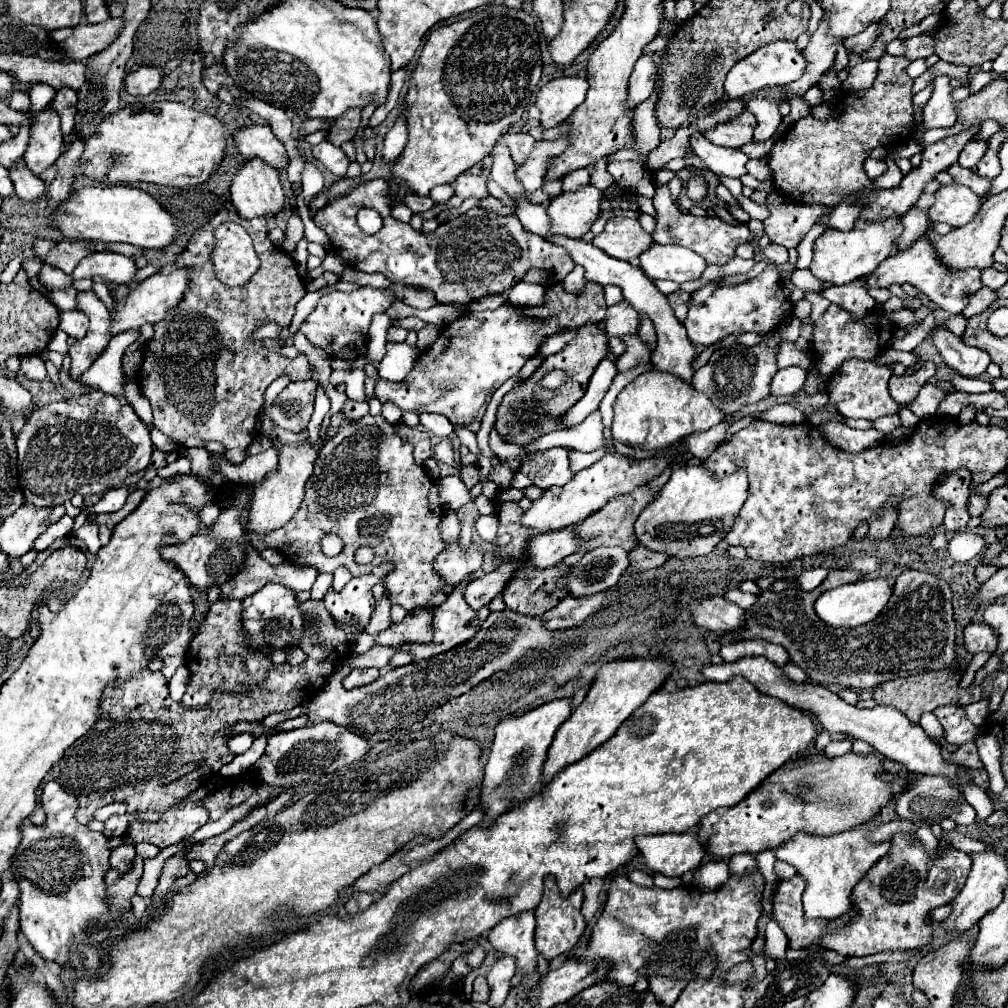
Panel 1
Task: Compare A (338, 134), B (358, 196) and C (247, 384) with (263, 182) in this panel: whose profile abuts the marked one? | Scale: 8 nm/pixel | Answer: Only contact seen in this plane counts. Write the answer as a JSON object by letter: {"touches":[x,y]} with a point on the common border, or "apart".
{"A":"apart","B":"apart","C":{"touches":[253,218]}}

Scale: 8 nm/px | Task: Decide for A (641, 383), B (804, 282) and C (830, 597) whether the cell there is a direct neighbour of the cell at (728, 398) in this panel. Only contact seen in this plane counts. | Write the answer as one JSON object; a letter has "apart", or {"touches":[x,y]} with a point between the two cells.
{"A":{"touches":[708,398]},"B":"apart","C":"apart"}

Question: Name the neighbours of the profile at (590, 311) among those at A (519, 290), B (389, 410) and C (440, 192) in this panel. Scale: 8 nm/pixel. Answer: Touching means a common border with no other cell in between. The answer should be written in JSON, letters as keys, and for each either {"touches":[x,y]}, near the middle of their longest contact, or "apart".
{"A":{"touches":[531,306]},"B":{"touches":[393,403]},"C":"apart"}

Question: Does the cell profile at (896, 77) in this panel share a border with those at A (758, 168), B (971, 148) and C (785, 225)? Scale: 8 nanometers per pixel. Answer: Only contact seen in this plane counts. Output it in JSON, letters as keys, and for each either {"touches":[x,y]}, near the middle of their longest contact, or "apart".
{"A":{"touches":[769,167]},"B":"apart","C":{"touches":[812,204]}}

